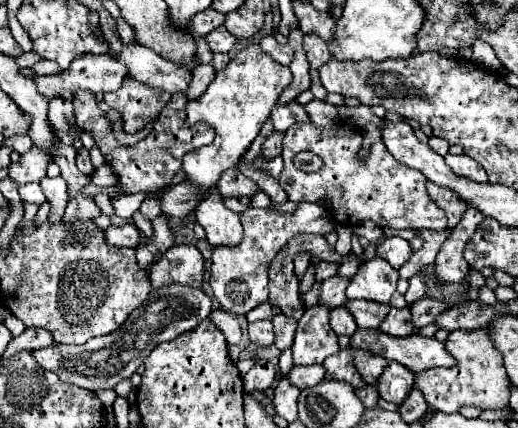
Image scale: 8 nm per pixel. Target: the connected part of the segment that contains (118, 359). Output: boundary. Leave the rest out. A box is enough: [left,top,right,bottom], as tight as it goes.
[32,285,210,391]

